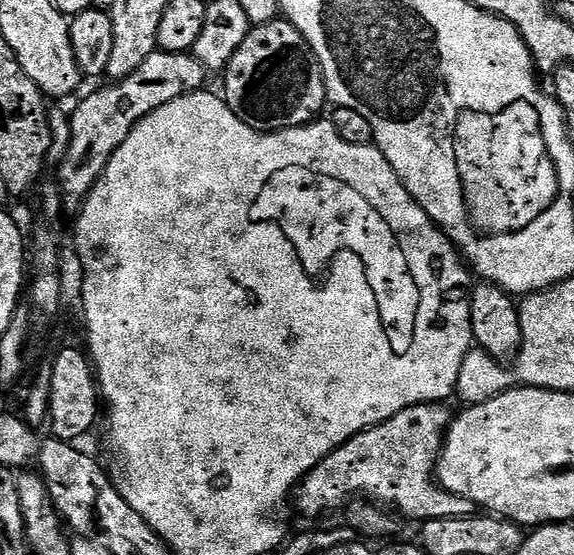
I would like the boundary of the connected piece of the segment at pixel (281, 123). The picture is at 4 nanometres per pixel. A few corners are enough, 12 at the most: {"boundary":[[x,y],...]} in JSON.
{"boundary":[[286,18],[254,25],[222,80],[258,132],[312,123],[319,61]]}

